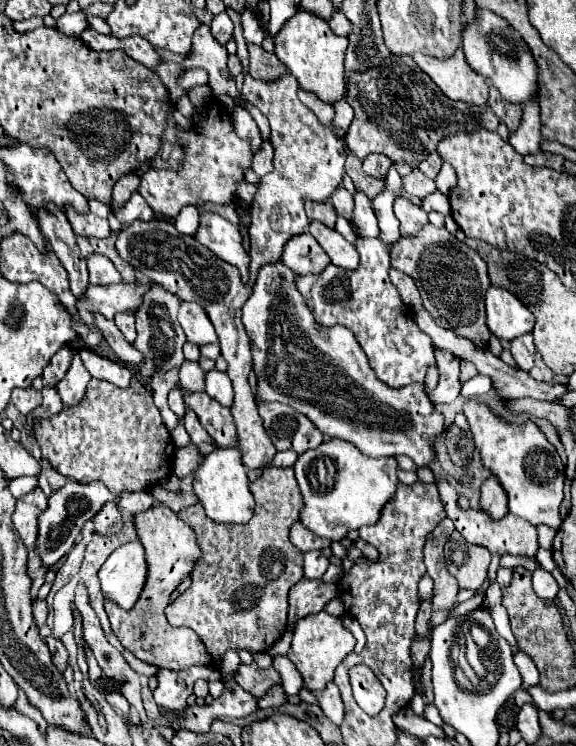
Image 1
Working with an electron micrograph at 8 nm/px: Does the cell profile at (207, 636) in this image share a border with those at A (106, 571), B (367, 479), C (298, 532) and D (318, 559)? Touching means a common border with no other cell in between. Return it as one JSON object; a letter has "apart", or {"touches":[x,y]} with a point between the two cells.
{"A":"apart","B":{"touches":[300,492]},"C":{"touches":[290,538]},"D":{"touches":[303,564]}}

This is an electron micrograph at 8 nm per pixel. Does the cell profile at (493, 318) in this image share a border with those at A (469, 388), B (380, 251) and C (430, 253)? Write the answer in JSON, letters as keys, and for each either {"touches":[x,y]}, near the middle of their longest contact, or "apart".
{"A":"apart","B":"apart","C":{"touches":[485,310]}}

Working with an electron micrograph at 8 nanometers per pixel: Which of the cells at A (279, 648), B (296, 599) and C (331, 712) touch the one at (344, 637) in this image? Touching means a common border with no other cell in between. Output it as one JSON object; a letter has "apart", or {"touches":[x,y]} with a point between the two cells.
{"A":{"touches":[290,642]},"B":{"touches":[308,615]},"C":{"touches":[323,687]}}

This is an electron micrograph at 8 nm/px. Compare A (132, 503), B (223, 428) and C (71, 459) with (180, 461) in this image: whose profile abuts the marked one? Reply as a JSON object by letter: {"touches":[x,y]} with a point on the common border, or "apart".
{"A":"apart","B":"apart","C":{"touches":[172,460]}}

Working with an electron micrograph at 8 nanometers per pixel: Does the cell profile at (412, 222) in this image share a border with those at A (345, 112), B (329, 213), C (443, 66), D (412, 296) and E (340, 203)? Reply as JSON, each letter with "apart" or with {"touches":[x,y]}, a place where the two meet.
{"A":"apart","B":"apart","C":"apart","D":"apart","E":"apart"}

